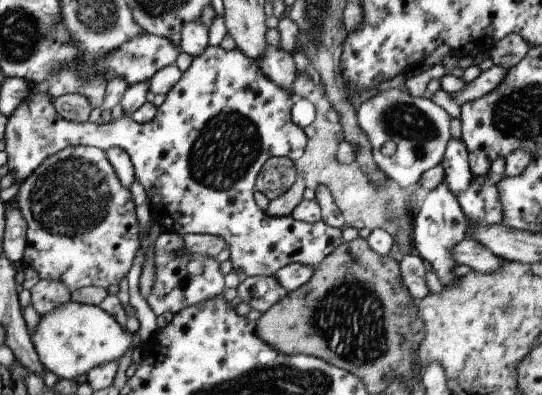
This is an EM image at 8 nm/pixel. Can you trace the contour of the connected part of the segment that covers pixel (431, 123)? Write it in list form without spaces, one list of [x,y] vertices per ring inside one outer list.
[[[404,83],[389,86],[364,101],[355,110],[356,122],[363,134],[369,140],[373,161],[385,178],[396,181],[401,187],[408,188],[420,181],[421,174],[440,163],[442,153],[446,148],[449,136],[449,120],[451,116],[435,101],[427,98],[411,97]]]

